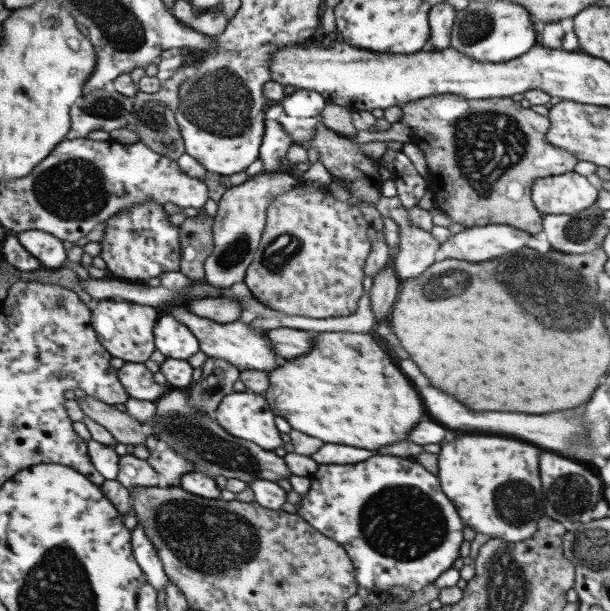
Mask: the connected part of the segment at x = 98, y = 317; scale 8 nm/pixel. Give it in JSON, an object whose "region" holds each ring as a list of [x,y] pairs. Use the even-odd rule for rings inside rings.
{"region":[[[99,301],[91,311],[90,324],[98,342],[114,358],[126,362],[143,363],[154,350],[152,326],[156,322],[156,310],[150,306],[140,306],[132,302]]]}

